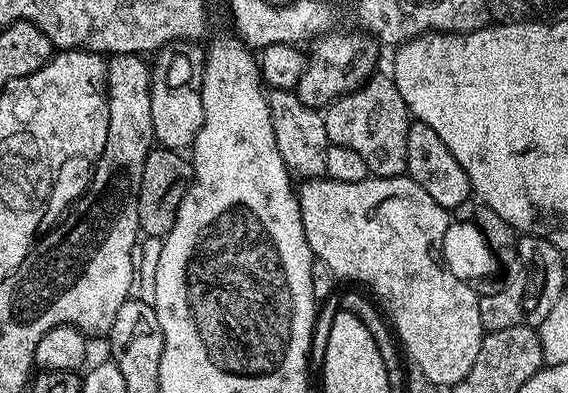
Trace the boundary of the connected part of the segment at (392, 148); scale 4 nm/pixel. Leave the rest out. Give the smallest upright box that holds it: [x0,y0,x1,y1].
[323,75,410,177]

